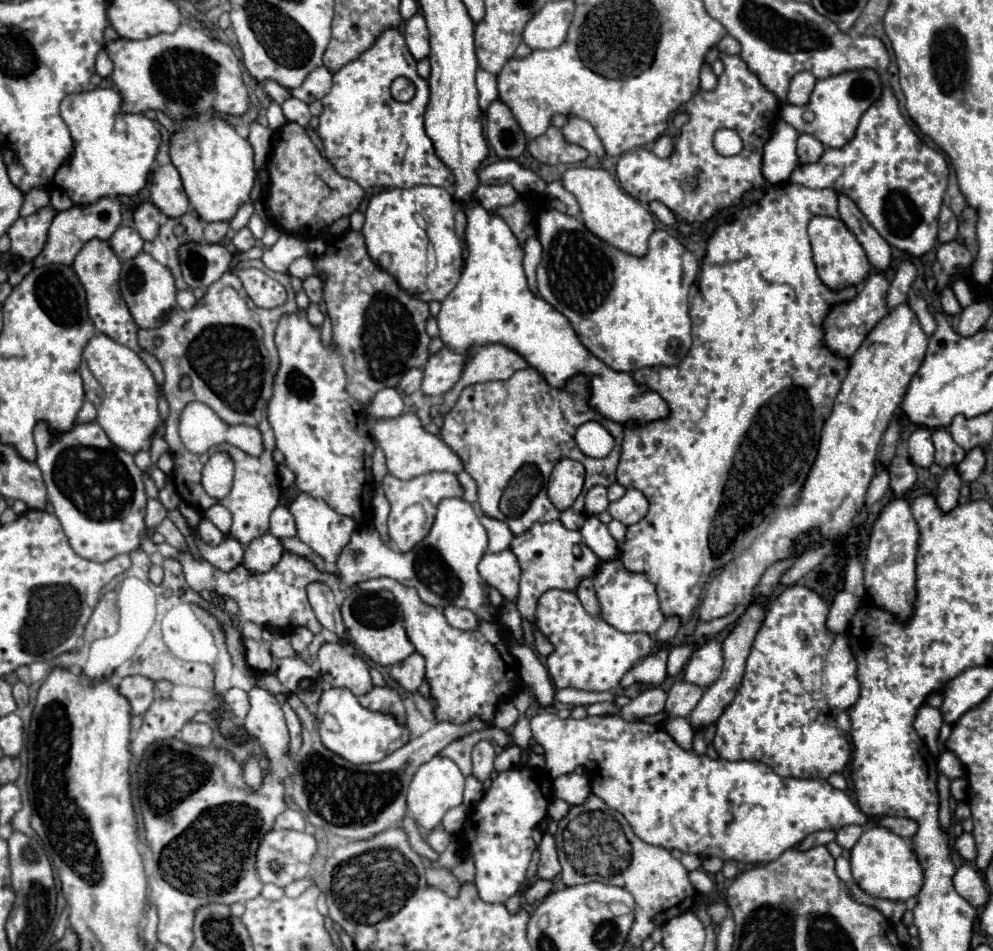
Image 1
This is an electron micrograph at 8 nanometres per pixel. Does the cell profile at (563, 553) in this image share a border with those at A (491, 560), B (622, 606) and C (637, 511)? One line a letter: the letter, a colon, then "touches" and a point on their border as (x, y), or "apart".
A: touches (520, 572)
B: touches (596, 569)
C: apart

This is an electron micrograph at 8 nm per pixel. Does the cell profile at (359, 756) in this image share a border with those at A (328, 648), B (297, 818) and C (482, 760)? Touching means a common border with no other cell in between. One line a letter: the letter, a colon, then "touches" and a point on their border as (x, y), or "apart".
A: touches (349, 690)
B: apart
C: apart

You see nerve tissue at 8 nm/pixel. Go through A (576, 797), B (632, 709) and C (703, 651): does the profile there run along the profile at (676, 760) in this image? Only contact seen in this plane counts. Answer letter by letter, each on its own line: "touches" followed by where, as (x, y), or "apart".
A: touches (589, 782)
B: touches (629, 720)
C: apart

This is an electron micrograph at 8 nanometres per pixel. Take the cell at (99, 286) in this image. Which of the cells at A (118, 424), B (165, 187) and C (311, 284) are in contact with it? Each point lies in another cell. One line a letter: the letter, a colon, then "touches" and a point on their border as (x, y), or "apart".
A: touches (134, 351)
B: apart
C: apart

